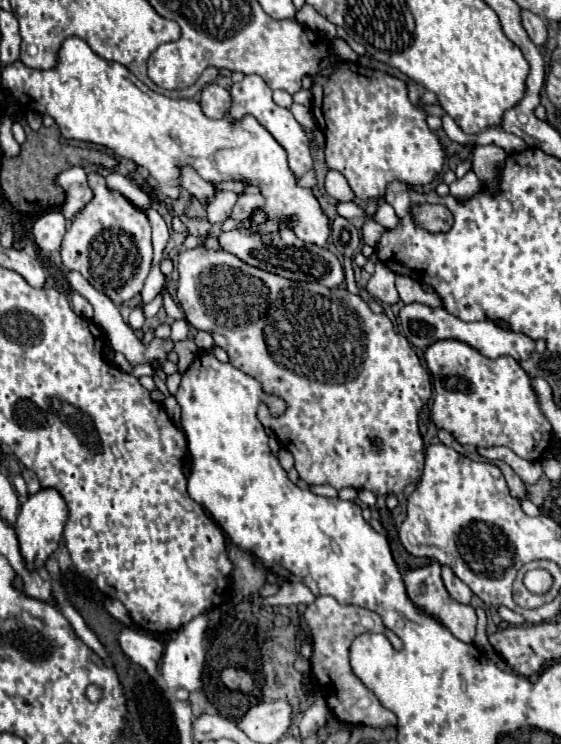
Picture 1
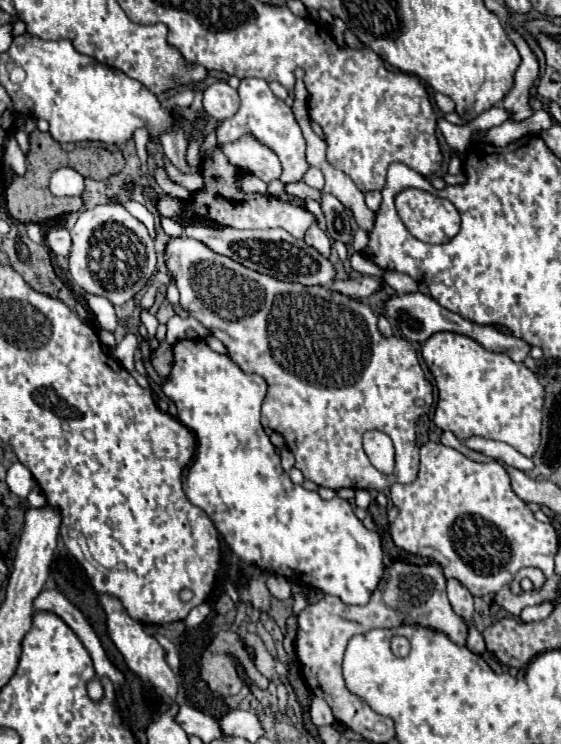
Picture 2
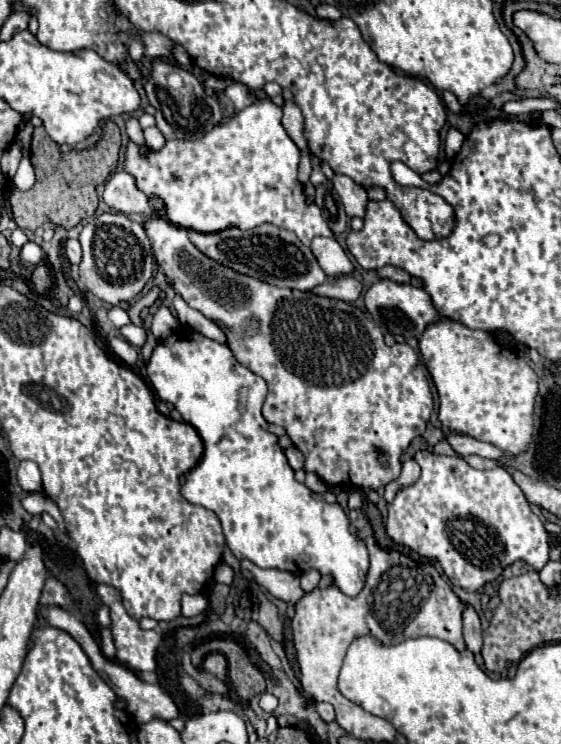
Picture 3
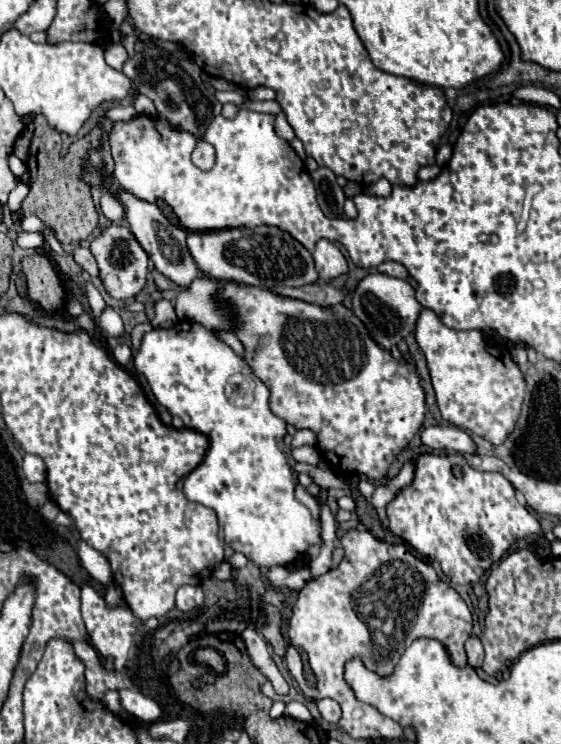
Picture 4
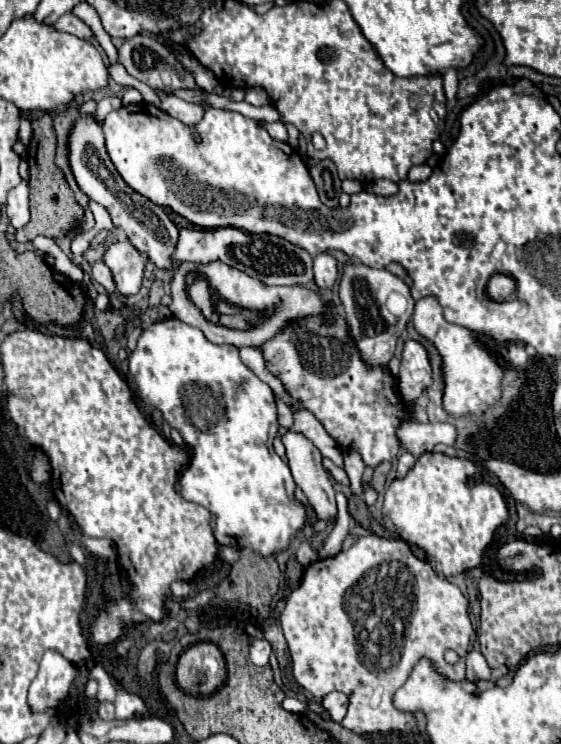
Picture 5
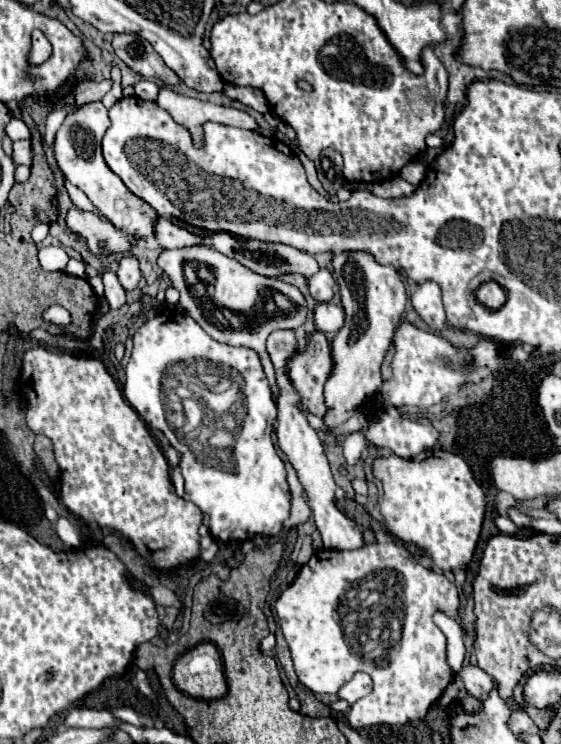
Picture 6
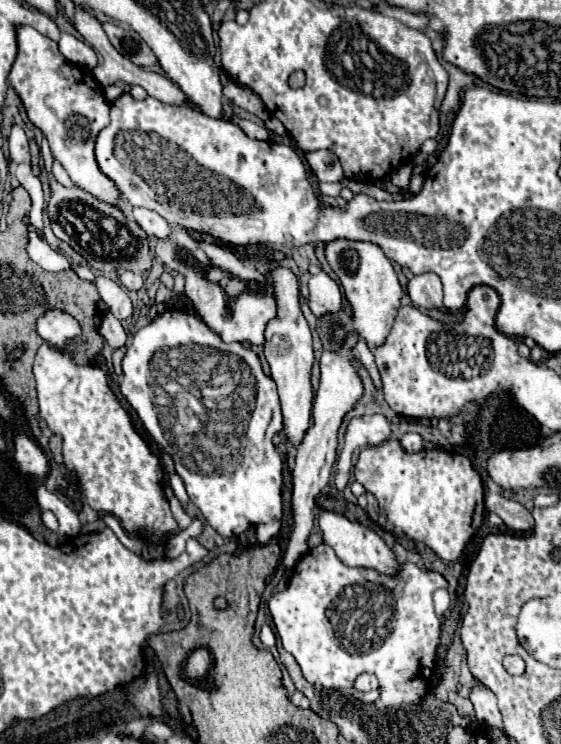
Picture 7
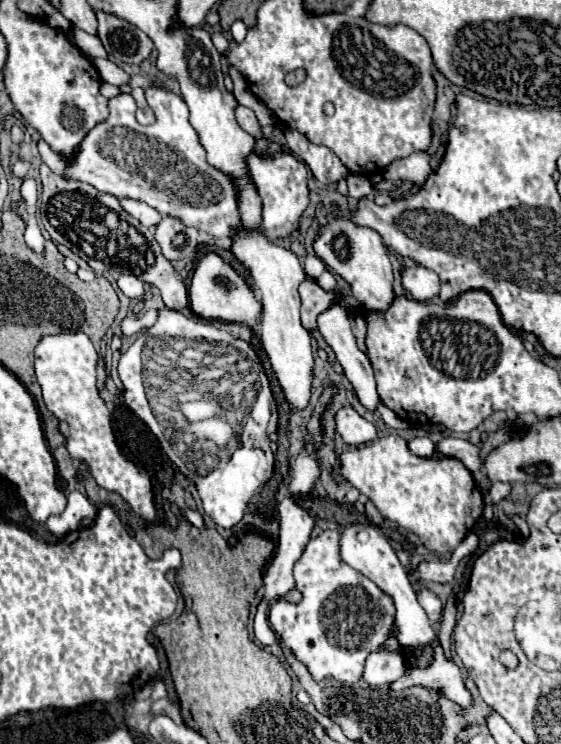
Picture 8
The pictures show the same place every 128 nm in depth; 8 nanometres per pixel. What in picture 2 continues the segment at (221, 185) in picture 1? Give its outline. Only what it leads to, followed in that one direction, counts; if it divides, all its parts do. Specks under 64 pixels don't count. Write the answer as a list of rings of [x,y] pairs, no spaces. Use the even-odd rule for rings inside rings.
[[[164,156],[164,168],[166,168],[168,176],[170,176],[178,186],[182,186],[182,188],[186,188],[186,190],[190,190],[190,192],[194,192],[196,188],[202,188],[202,180],[200,180],[198,174],[184,174],[184,172],[180,172],[166,156]],[[244,176],[240,186],[244,188],[244,192],[260,192],[260,194],[264,194],[268,188],[268,184],[256,176]]]

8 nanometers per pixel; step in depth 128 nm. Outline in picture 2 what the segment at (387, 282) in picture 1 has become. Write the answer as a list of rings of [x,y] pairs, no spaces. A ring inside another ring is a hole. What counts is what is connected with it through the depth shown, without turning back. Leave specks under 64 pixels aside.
[[[360,276],[360,278],[346,278],[346,280],[334,280],[330,290],[332,292],[340,292],[344,296],[350,296],[354,300],[366,298],[372,292],[376,292],[380,288],[382,282],[370,278],[370,276]]]

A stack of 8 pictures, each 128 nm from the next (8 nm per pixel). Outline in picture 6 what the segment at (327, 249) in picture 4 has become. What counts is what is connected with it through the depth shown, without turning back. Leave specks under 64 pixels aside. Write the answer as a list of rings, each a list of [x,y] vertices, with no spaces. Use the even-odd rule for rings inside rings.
[[[320,270],[316,276],[312,276],[308,286],[310,286],[310,294],[316,302],[330,302],[334,298],[336,282],[328,270]]]

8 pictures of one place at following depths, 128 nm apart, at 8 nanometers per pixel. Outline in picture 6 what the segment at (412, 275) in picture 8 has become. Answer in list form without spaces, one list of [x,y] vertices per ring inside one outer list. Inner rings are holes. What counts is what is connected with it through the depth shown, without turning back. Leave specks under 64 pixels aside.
[[[424,282],[416,288],[412,294],[412,306],[414,310],[422,316],[422,320],[432,328],[432,330],[442,330],[446,328],[446,314],[442,306],[442,292],[436,282]]]

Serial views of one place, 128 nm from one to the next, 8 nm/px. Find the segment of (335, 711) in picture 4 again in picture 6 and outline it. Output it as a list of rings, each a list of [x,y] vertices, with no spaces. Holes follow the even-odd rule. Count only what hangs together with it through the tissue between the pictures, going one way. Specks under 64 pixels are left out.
[[[356,672],[356,676],[354,676],[348,684],[344,684],[344,686],[340,688],[338,698],[344,698],[346,702],[354,704],[356,700],[364,698],[370,690],[372,690],[372,680],[370,680],[370,676],[364,674],[364,672]]]

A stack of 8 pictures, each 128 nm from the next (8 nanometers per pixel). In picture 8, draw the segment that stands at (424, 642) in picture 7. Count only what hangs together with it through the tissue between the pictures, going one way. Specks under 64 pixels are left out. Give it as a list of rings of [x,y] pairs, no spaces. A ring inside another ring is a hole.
[[[324,530],[318,538],[312,538],[302,554],[302,558],[294,566],[294,578],[296,588],[302,592],[300,604],[285,603],[283,598],[272,602],[270,606],[270,624],[280,634],[282,644],[292,648],[298,660],[306,664],[314,680],[324,678],[336,678],[340,682],[356,682],[362,676],[364,660],[370,652],[380,648],[386,632],[390,626],[394,626],[394,608],[392,600],[372,584],[366,576],[356,572],[352,566],[348,566],[340,556],[340,532],[338,530]],[[422,588],[422,590],[420,590],[420,604],[424,606],[430,622],[436,624],[438,618],[440,618],[440,600],[438,600],[438,596],[436,596],[434,592]]]

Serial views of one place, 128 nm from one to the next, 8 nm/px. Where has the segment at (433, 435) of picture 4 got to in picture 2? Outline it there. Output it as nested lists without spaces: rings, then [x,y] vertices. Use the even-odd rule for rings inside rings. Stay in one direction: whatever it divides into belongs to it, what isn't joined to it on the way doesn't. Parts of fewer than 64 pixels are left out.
[[[472,436],[472,438],[464,440],[464,446],[468,446],[470,450],[476,450],[476,452],[482,452],[484,456],[490,456],[490,458],[494,458],[498,462],[506,462],[508,466],[514,466],[514,468],[518,468],[522,472],[532,470],[532,460],[522,456],[520,452],[516,452],[512,446],[508,446],[504,442]]]

